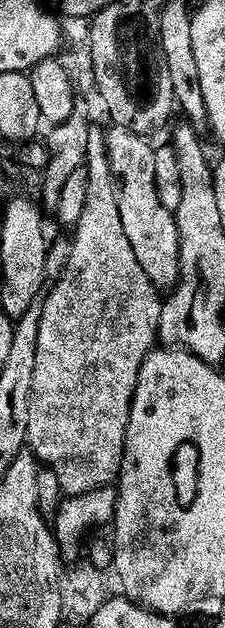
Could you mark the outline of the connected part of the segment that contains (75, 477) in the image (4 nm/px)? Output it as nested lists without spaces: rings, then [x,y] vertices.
[[[98,125],[91,126],[88,137],[88,155],[85,168],[88,170],[88,199],[84,205],[84,213],[80,217],[76,232],[72,237],[70,246],[70,258],[68,267],[62,272],[61,277],[53,282],[54,290],[47,295],[46,301],[41,302],[42,318],[36,343],[36,369],[34,371],[34,395],[30,398],[30,414],[28,415],[28,431],[26,443],[29,452],[38,458],[43,466],[46,465],[54,472],[58,485],[63,489],[66,497],[79,497],[85,493],[91,493],[96,489],[105,489],[113,486],[119,480],[122,464],[124,463],[124,451],[126,450],[126,436],[128,435],[128,423],[130,422],[130,408],[134,402],[136,383],[140,379],[140,371],[144,367],[144,359],[155,348],[158,341],[158,324],[162,314],[163,298],[160,291],[150,282],[144,267],[136,259],[136,251],[132,251],[132,243],[128,243],[128,235],[124,235],[124,219],[120,219],[120,203],[118,202],[118,182],[111,170],[111,163],[107,157],[106,134]]]

